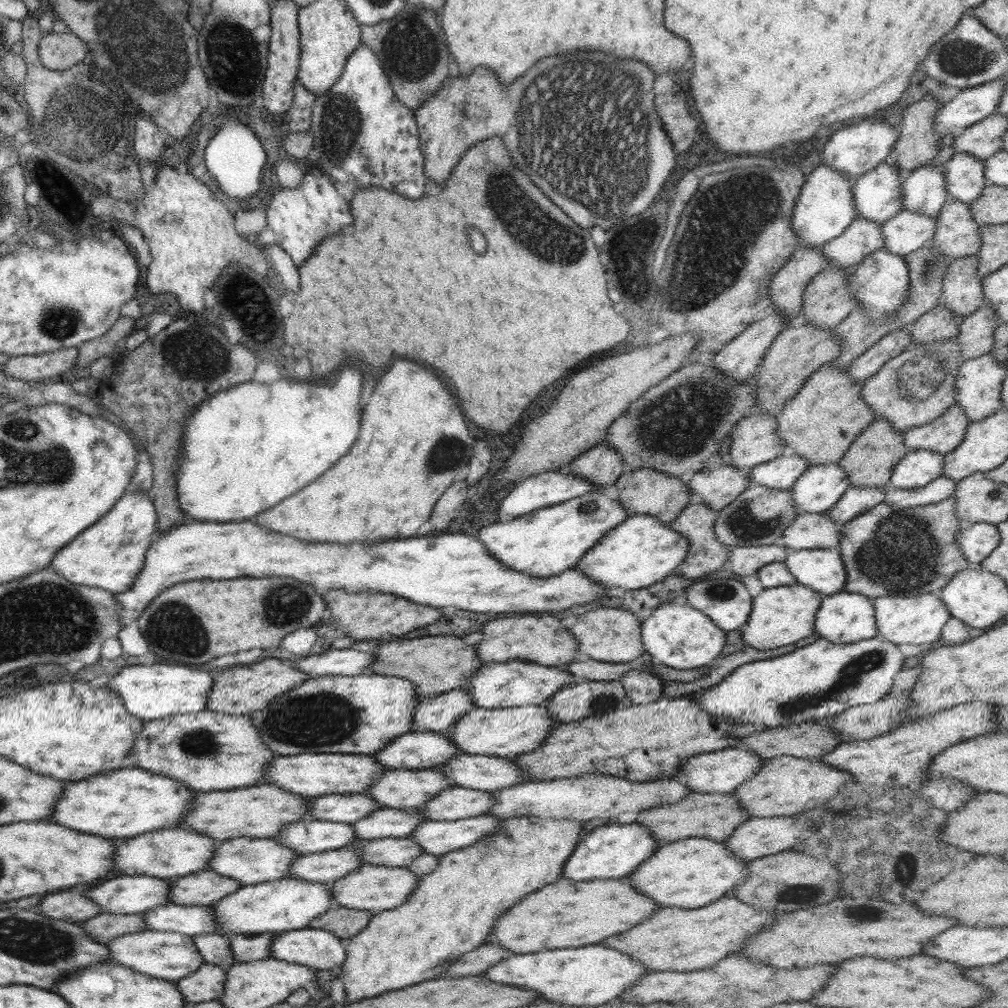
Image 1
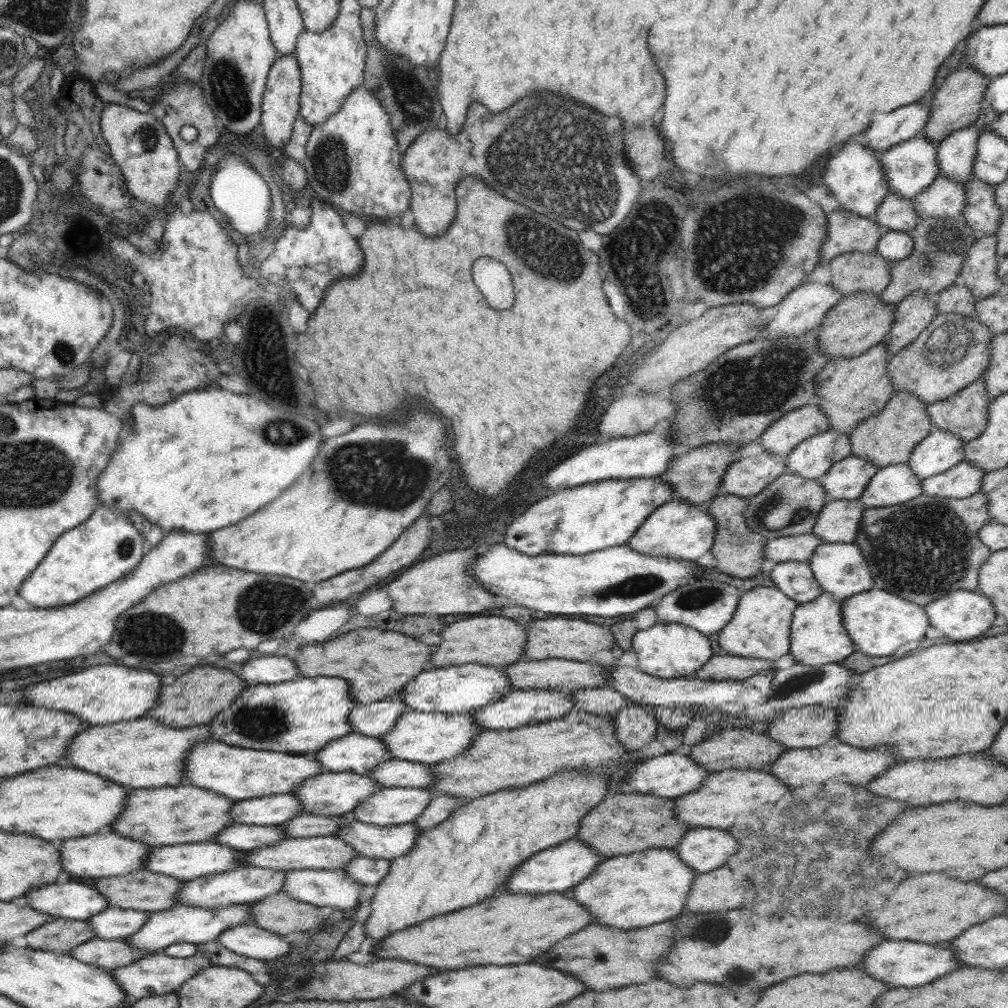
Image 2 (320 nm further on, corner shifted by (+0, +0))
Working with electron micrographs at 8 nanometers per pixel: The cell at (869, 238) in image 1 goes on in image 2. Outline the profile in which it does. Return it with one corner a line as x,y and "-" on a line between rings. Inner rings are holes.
889,191
878,207
875,220
880,228
892,232
907,232
920,221
911,199

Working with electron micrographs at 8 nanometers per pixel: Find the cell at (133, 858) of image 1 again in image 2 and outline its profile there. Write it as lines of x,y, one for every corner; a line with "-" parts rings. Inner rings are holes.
103,831
92,833
90,836
64,840
60,846
60,860
65,876
71,874
71,876
86,876
93,879
107,878
144,869
143,862
152,847
154,846
120,836
115,832

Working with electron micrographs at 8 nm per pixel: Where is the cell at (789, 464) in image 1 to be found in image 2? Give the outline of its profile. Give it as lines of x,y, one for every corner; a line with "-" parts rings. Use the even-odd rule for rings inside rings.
828,429
804,439
784,459
788,472
820,483
832,463
852,455
849,437

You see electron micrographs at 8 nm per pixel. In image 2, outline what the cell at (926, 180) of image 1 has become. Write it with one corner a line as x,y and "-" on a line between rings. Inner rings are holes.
970,125
968,128
952,132
945,140
936,144
940,176
946,176
956,184
965,184
973,178
972,170
979,134
979,129

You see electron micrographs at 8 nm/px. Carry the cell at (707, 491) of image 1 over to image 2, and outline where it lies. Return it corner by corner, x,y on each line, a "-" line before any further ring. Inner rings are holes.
763,451
757,456
735,460
724,473
722,490
748,499
762,492
778,476
788,472
785,460

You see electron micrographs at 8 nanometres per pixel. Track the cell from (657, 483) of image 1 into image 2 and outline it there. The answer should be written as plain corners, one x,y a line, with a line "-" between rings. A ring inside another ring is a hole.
720,443
689,450
679,450
673,458
673,462
660,474
660,478
670,484
678,499
688,501
695,506
704,507
722,490
722,477
726,469
737,460
734,454
740,447
736,448

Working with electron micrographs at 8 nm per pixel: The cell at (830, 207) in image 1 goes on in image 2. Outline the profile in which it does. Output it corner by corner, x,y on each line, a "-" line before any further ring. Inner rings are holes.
862,141
848,142
840,154
836,152
823,173
823,183
830,189
840,209
853,212
864,218
876,218
880,203
889,193
884,169
880,164
879,153
863,144

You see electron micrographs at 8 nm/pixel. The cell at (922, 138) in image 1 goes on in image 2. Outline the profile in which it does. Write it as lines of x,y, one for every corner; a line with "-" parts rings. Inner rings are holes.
961,64
955,72
946,77
944,83
936,90
933,102
929,108
930,117
922,134
932,144
945,140
952,132
968,128
980,116
981,105
987,87
984,84
985,76
975,68

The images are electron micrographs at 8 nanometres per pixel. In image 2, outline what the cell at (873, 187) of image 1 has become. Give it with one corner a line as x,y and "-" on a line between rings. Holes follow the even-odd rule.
923,134
916,135
912,139
895,144
888,150
879,154
880,164
884,169
890,191
905,199
913,199
939,176
937,159
937,146
932,144

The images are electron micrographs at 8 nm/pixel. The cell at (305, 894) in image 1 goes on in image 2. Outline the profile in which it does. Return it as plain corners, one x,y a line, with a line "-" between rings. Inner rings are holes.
180,903
166,910
151,912
144,926
126,939
135,948
145,948
145,950
161,950
176,943
198,944
206,941
216,941
222,931
239,924
252,922
251,912
249,912
250,905
251,903
244,903
228,907
200,908

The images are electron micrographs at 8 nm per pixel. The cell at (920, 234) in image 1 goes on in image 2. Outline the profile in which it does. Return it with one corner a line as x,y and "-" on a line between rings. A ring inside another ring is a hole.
939,175
911,202
920,219
960,217
966,202
965,187

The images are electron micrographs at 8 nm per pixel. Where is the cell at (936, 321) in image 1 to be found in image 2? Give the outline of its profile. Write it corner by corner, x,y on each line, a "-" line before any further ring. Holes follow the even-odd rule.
959,281
939,291
935,296
935,305
940,313
960,313
970,316
976,314
977,299
971,290

